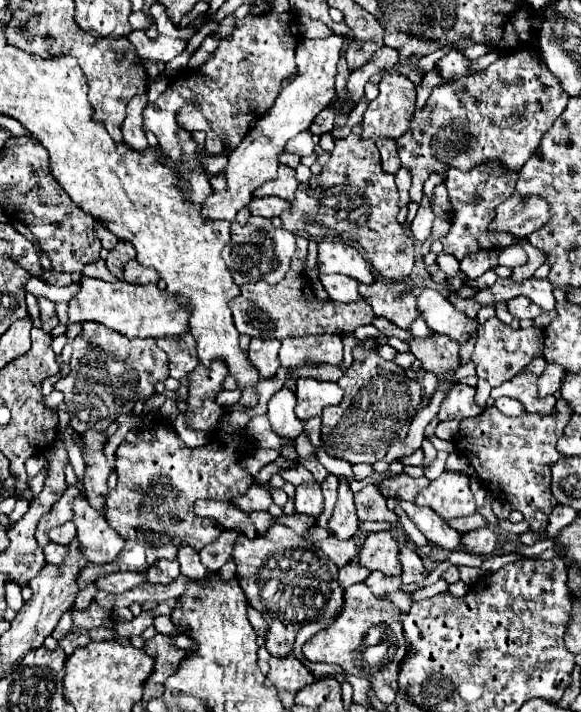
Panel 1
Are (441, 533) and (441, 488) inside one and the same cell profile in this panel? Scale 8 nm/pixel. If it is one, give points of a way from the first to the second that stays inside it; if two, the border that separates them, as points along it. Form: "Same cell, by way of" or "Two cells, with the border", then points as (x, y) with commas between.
Two cells, with the border (415, 503), (417, 506), (426, 507), (426, 509), (430, 509), (432, 513), (438, 514), (438, 517), (441, 517), (443, 518), (443, 520), (446, 521)

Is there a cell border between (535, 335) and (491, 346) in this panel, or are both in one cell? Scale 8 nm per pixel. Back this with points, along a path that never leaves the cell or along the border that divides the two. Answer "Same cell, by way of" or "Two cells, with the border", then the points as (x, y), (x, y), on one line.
Same cell, by way of (515, 335), (493, 338)

